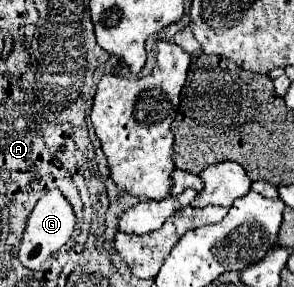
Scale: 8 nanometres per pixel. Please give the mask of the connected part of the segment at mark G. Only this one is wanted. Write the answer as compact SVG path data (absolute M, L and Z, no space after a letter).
M51 189L47 191L39 203L35 205L35 209L31 211L29 219L27 219L27 229L23 233L23 241L21 241L21 249L19 249L19 259L25 267L29 267L31 271L39 271L43 261L47 257L51 257L55 251L59 251L73 235L75 231L75 213L73 213L73 205L65 199L65 195L59 189Z

